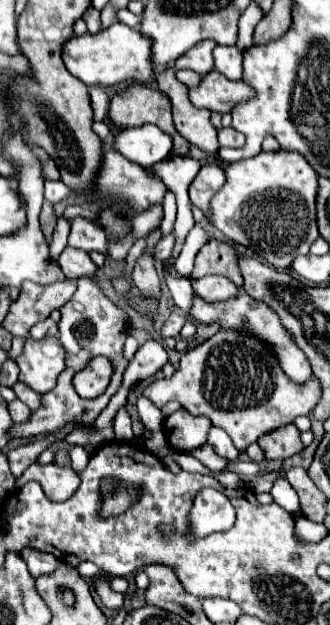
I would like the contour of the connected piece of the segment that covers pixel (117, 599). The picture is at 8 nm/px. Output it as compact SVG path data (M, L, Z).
M97 581L95 589L97 589L97 593L99 593L105 607L109 607L109 609L121 609L123 607L123 595L111 591L109 581Z

